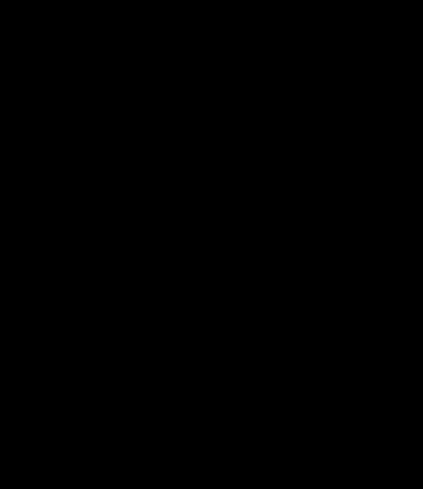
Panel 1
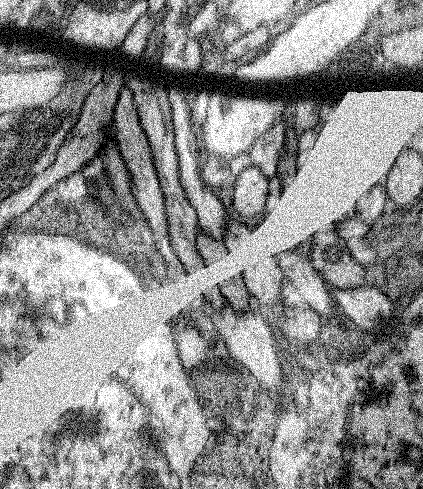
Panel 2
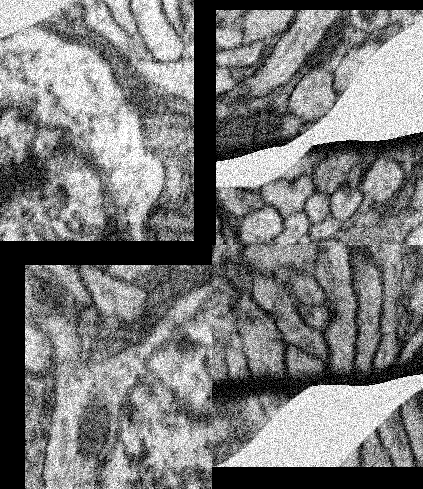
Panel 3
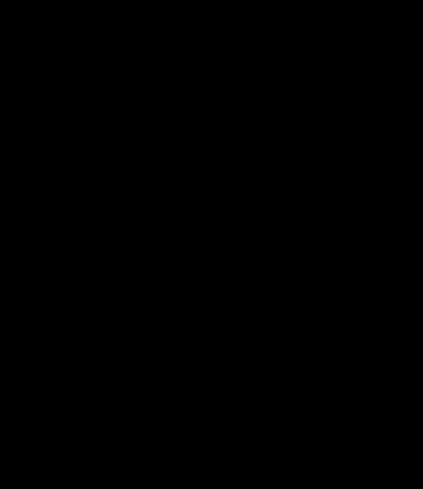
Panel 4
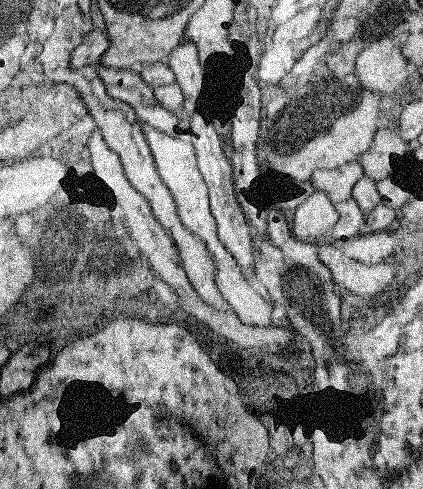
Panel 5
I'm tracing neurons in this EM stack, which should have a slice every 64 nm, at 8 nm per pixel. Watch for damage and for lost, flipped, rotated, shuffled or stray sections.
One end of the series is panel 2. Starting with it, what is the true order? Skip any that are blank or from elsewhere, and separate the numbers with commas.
2, 3, 5

